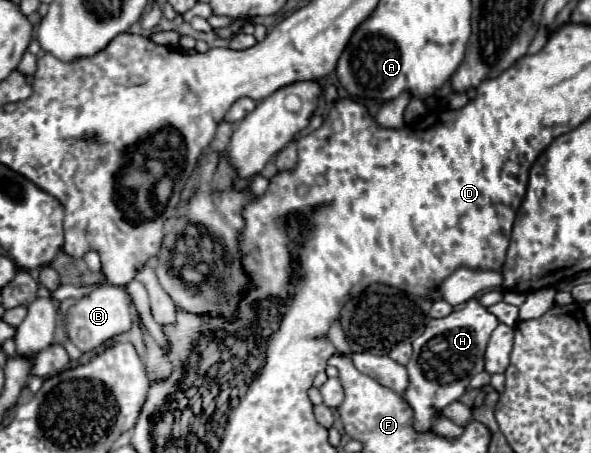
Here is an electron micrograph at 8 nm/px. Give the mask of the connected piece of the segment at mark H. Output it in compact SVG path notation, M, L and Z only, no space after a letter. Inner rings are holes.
M471 297L465 309L453 311L441 319L431 319L425 331L413 341L413 355L405 365L409 375L405 399L415 411L417 429L429 431L435 409L443 409L449 403L457 401L465 393L471 377L485 369L483 353L497 325L497 317L485 311L477 297Z

